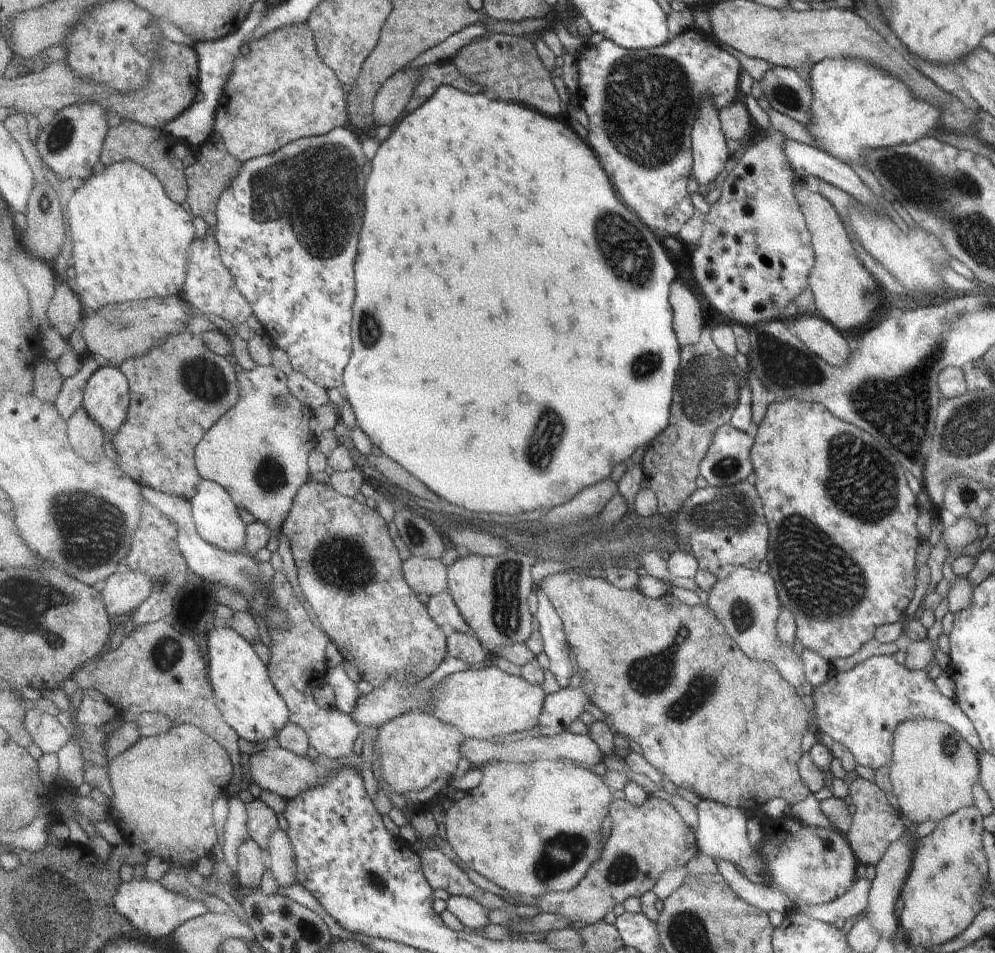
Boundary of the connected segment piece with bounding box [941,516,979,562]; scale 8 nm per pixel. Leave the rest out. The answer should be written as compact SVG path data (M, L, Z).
M961 516L953 526L942 530L941 538L949 552L949 556L945 556L945 560L951 562L953 558L960 556L963 546L971 545L978 539L977 530L979 530L979 524L975 524L967 516Z

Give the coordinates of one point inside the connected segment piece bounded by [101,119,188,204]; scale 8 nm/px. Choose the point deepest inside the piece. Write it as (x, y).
(151, 147)

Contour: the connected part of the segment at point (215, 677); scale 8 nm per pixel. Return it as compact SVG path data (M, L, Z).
M217 628L209 635L209 677L217 694L217 708L225 721L248 742L275 744L281 730L291 722L291 712L284 696L277 691L268 667L257 655L253 643L233 628Z

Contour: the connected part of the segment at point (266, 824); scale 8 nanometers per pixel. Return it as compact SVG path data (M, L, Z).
M259 798L248 804L250 820L248 832L250 838L261 848L269 850L270 839L278 832L277 814Z

